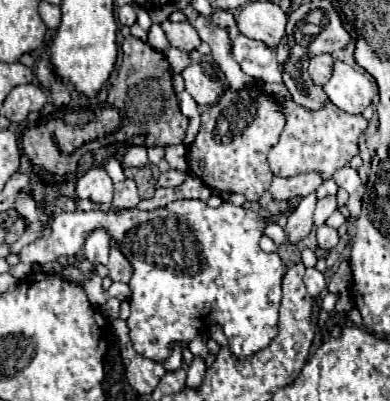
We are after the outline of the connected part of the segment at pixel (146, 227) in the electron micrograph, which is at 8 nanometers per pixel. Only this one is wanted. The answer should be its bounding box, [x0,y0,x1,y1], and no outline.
[19,200,283,362]

